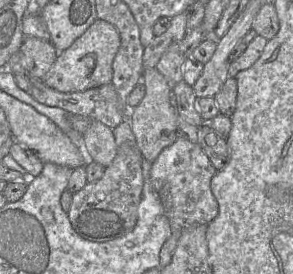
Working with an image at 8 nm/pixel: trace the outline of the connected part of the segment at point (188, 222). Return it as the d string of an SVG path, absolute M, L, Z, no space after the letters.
M180 134L151 163L150 179L162 201L172 233L173 227L183 230L192 225L208 225L216 217L218 203L211 190L211 180L216 172L200 145L187 140Z

